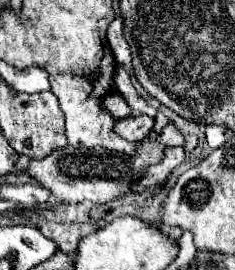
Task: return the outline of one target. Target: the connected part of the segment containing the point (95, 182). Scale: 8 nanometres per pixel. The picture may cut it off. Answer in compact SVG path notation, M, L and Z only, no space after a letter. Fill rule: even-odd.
M167 125L161 135L159 141L143 141L143 145L137 149L137 155L129 157L129 155L121 155L117 151L109 151L105 147L91 147L91 149L77 149L77 147L65 147L65 149L57 149L51 155L47 155L45 159L31 159L29 167L25 169L25 173L29 177L33 177L41 187L49 189L51 195L57 201L65 201L65 203L79 203L79 201L91 201L91 203L107 203L123 193L129 191L129 185L133 183L133 179L141 177L141 171L153 163L157 163L163 155L163 147L167 145L183 145L185 143L185 135L175 127L175 125Z

